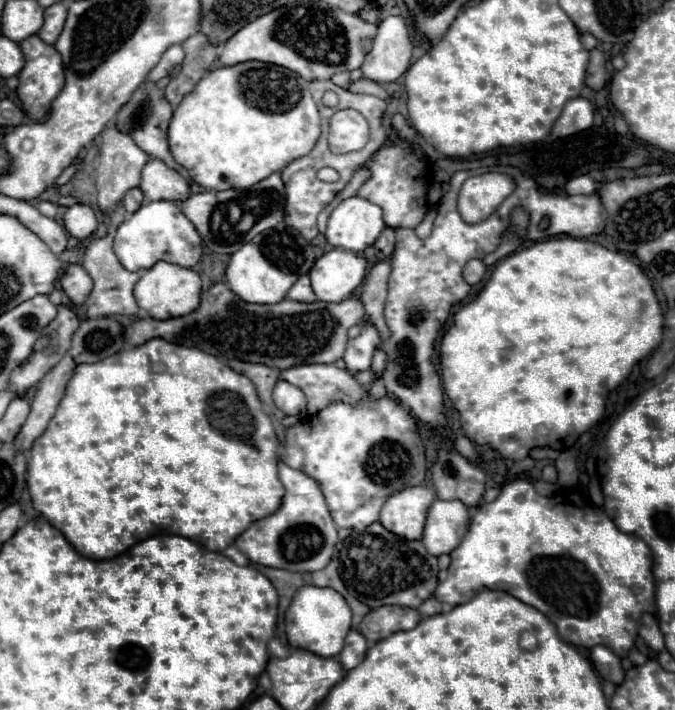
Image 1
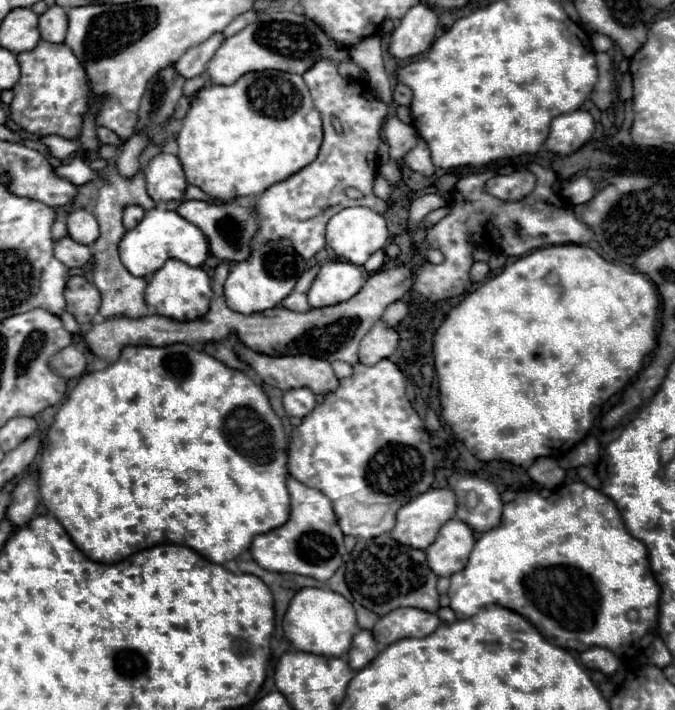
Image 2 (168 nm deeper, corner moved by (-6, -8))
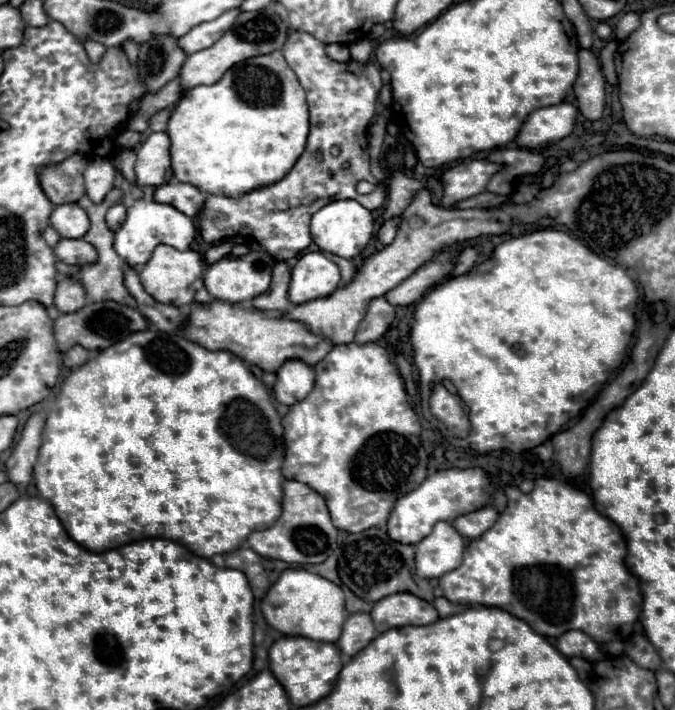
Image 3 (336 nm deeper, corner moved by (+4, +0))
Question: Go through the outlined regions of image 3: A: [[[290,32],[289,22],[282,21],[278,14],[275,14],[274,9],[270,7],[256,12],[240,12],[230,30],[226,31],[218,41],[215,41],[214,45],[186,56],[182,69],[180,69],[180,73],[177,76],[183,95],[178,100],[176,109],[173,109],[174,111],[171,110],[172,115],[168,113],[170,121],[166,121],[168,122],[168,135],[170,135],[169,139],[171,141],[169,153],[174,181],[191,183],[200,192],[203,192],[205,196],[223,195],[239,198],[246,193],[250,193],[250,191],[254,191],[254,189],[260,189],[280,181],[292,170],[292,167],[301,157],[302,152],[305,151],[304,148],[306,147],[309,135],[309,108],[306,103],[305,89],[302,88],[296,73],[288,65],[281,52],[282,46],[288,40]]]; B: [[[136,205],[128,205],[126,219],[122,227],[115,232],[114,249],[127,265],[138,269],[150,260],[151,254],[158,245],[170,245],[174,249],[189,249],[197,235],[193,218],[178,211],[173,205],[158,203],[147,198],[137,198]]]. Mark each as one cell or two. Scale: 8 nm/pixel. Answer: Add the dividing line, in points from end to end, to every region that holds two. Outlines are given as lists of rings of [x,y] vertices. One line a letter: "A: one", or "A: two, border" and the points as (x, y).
A: two, border (280, 51), (272, 50), (241, 60), (217, 81), (198, 84), (183, 92)
B: one

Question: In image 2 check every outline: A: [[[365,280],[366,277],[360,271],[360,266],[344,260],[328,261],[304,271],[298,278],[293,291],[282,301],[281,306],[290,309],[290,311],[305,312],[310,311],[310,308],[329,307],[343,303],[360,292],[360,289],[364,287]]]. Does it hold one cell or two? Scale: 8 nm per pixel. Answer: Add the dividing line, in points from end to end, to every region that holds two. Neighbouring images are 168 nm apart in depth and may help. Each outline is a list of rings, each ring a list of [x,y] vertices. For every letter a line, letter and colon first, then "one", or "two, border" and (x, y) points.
A: two, border (319, 266), (307, 290), (307, 302), (311, 307)

